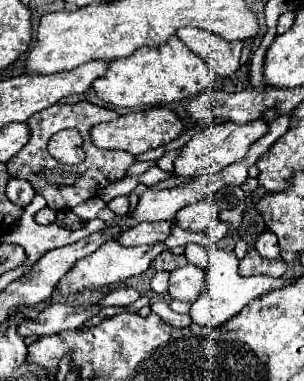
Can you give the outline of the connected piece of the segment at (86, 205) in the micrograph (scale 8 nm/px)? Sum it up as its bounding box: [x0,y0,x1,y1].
[72,196,106,222]

